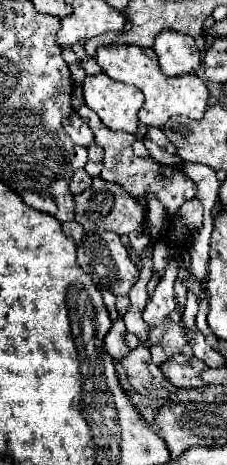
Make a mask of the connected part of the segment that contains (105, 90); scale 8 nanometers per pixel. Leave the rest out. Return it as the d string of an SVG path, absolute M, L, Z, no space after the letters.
M105 73L87 75L83 83L85 105L113 131L137 131L137 111L143 105L143 93L135 85L113 81Z

